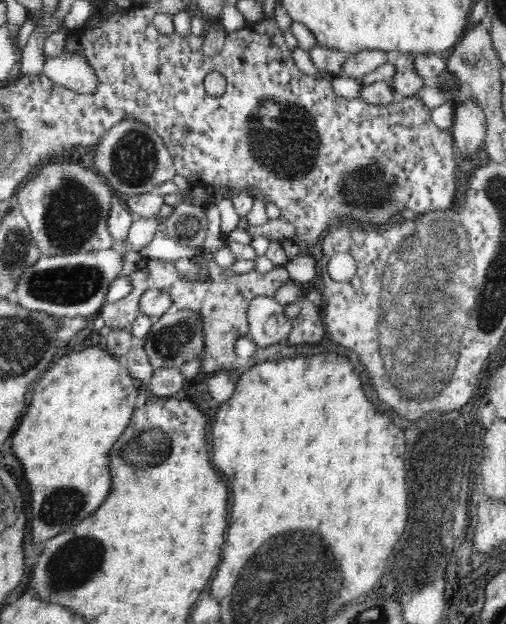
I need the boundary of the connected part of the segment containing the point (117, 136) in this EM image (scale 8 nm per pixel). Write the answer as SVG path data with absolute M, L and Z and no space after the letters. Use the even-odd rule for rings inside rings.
M133 120L119 122L95 145L93 168L116 197L154 192L176 175L171 155L161 137L153 129Z

